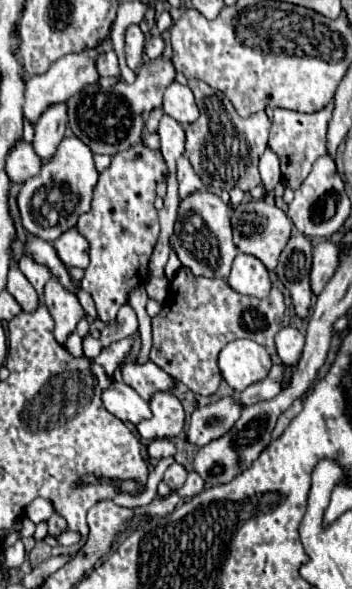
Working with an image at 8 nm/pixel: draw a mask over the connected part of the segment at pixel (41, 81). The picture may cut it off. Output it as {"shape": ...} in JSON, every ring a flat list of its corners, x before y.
{"shape":[[107,39,103,45,99,45,93,51,83,51,83,53,73,53,73,55,65,55,59,61,55,61,49,71,45,75,35,75,29,77,25,81,25,103,23,103,23,115,27,121,31,121,33,125,37,123,39,115,43,115,43,111,55,103,65,103,71,95,79,93,85,85,95,83,97,81,97,71,95,71,95,57,101,51,109,51,111,49,111,41]]}

